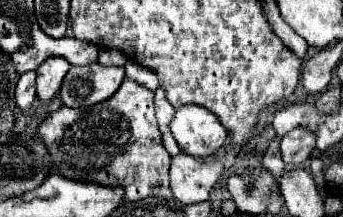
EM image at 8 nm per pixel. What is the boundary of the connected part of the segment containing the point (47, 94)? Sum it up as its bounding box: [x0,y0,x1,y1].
[36,58,70,102]

